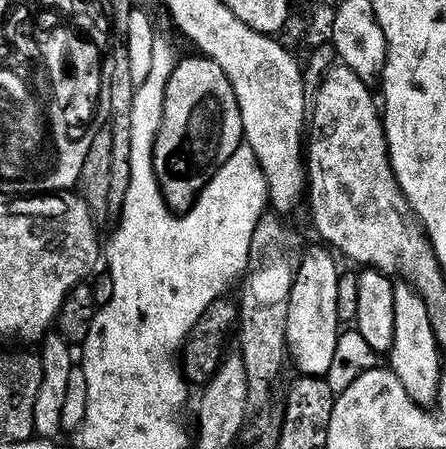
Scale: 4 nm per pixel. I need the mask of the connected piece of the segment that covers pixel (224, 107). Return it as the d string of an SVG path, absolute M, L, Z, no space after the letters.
M181 58L177 62L174 73L166 85L166 105L160 136L154 140L153 147L156 148L150 151L156 170L156 180L160 182L160 192L164 194L168 208L177 213L187 212L196 204L201 191L232 160L236 150L245 142L242 113L238 105L238 97L234 93L234 85L213 59L195 58Z

